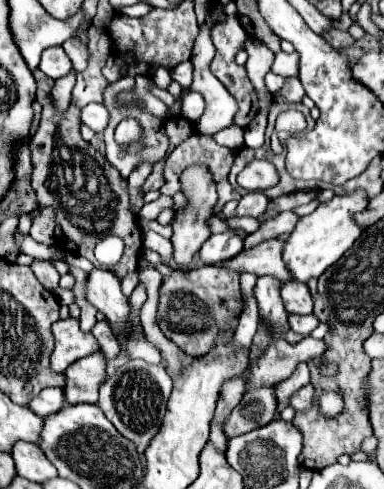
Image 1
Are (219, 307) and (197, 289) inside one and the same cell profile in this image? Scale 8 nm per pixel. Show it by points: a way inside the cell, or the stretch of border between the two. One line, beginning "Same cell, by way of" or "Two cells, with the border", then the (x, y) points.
Same cell, by way of (208, 301)

